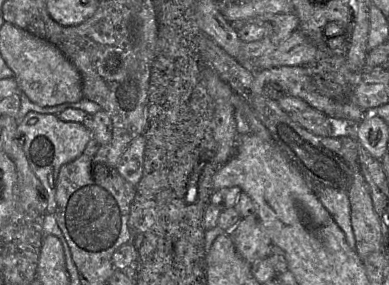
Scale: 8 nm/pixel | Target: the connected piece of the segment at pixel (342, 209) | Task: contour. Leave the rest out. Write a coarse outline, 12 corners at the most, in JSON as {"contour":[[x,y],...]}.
{"contour":[[324,185],[312,188],[355,250],[347,192]]}

